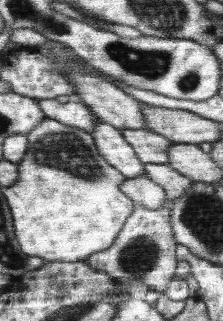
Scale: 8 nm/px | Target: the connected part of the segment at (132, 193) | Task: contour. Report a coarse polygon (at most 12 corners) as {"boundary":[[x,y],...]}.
{"boundary":[[146,175],[127,177],[121,190],[136,205],[158,209],[164,188]]}

